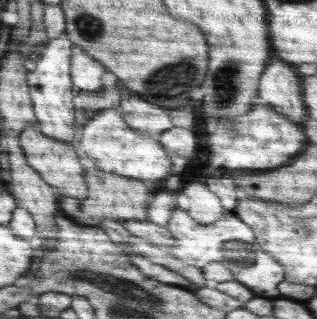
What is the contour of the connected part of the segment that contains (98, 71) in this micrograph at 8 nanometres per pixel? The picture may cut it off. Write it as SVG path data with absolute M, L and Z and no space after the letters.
M76 45L73 46L70 56L70 75L73 85L81 90L96 91L104 87L102 73L104 73L104 67L96 59L86 57L82 49L78 49Z

